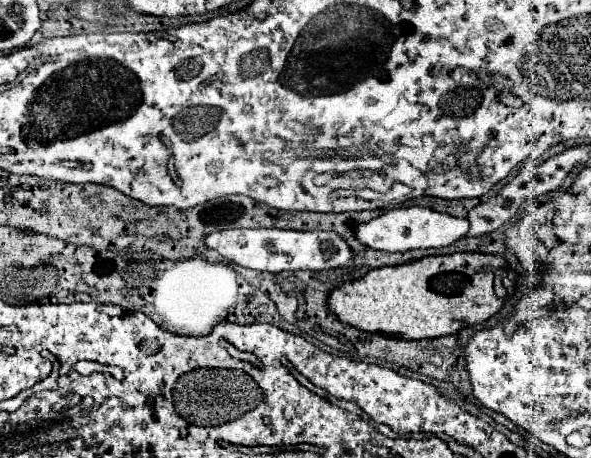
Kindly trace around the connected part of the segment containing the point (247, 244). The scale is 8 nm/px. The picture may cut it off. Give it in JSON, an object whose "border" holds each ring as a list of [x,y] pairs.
{"border":[[[225,229],[211,233],[205,238],[209,249],[217,249],[219,255],[235,265],[253,267],[255,271],[327,271],[353,265],[353,251],[337,233],[317,231],[281,231],[281,229]]]}

